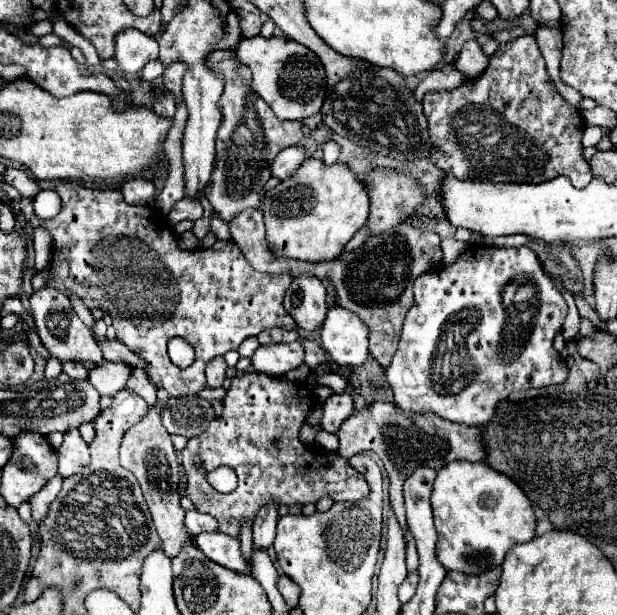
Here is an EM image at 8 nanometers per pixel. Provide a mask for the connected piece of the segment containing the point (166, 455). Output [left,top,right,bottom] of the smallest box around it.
[121,408,195,558]

